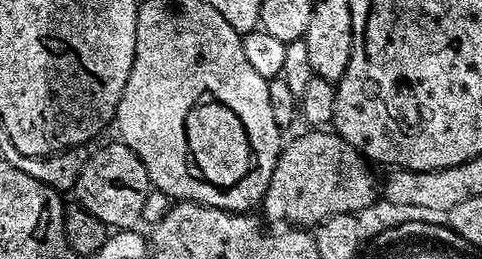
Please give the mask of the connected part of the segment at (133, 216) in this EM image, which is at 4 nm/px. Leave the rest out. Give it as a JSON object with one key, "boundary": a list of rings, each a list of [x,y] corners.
{"boundary":[[[120,139],[113,140],[91,152],[84,171],[80,171],[80,179],[74,184],[73,200],[82,205],[84,211],[92,211],[92,215],[111,230],[138,229],[143,224],[144,203],[152,191],[150,176],[132,147]]]}

